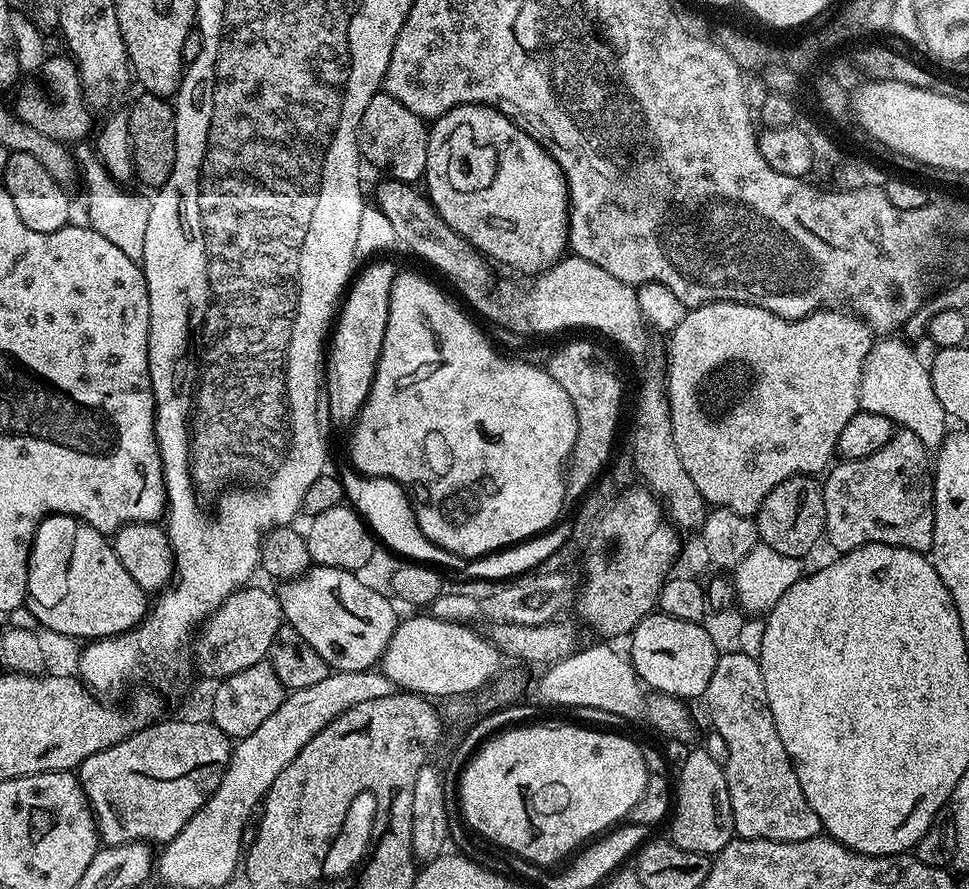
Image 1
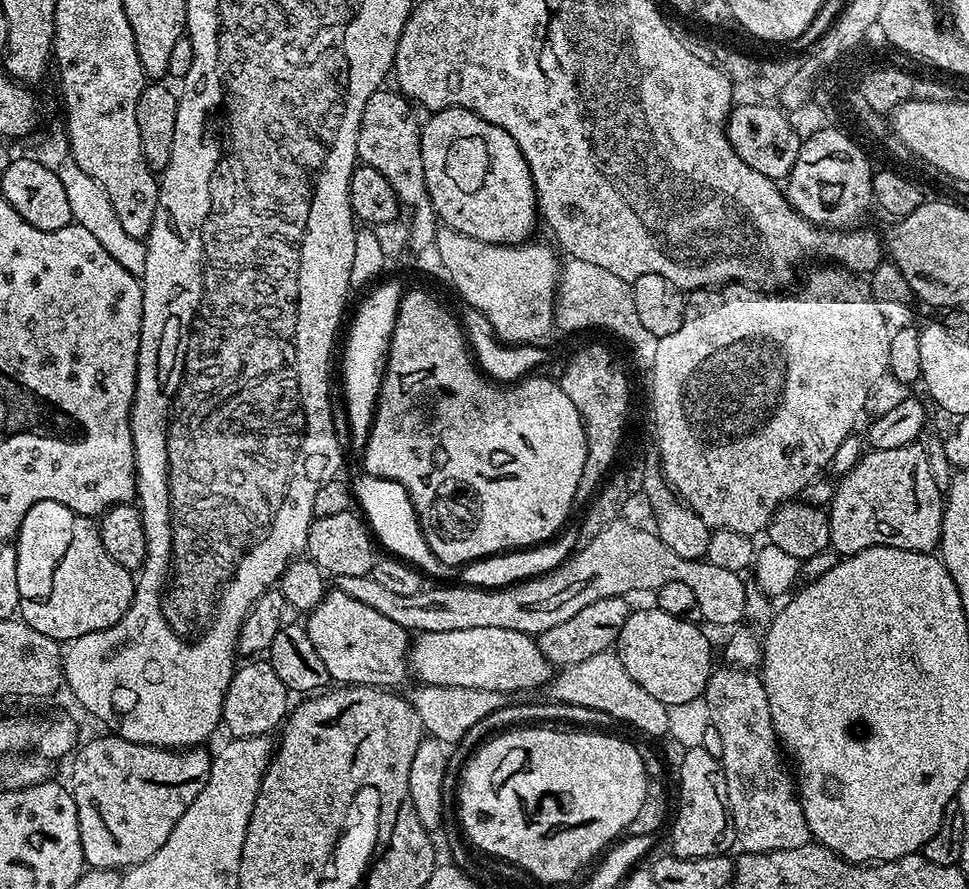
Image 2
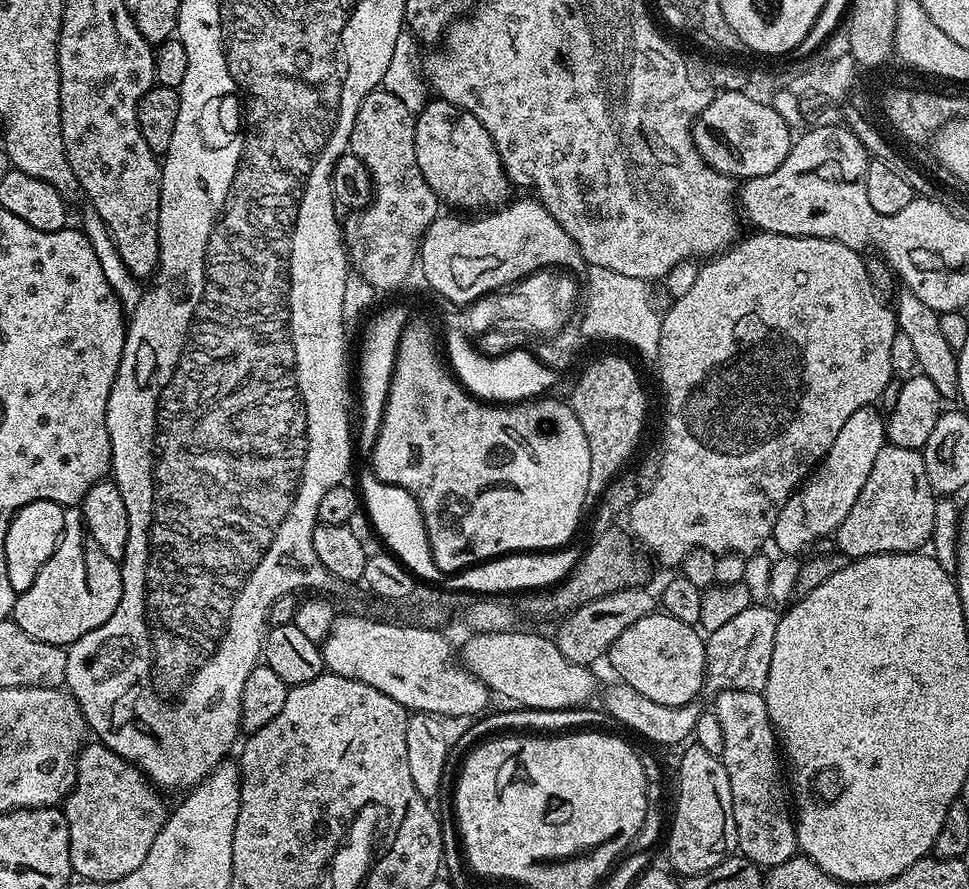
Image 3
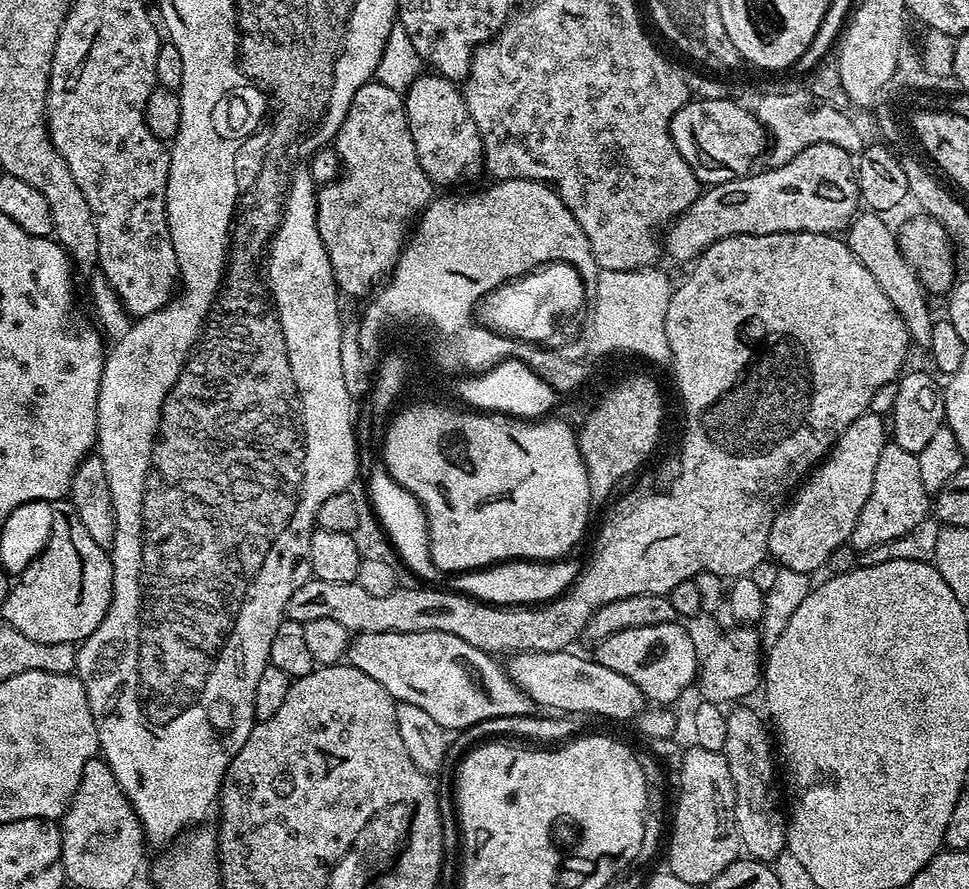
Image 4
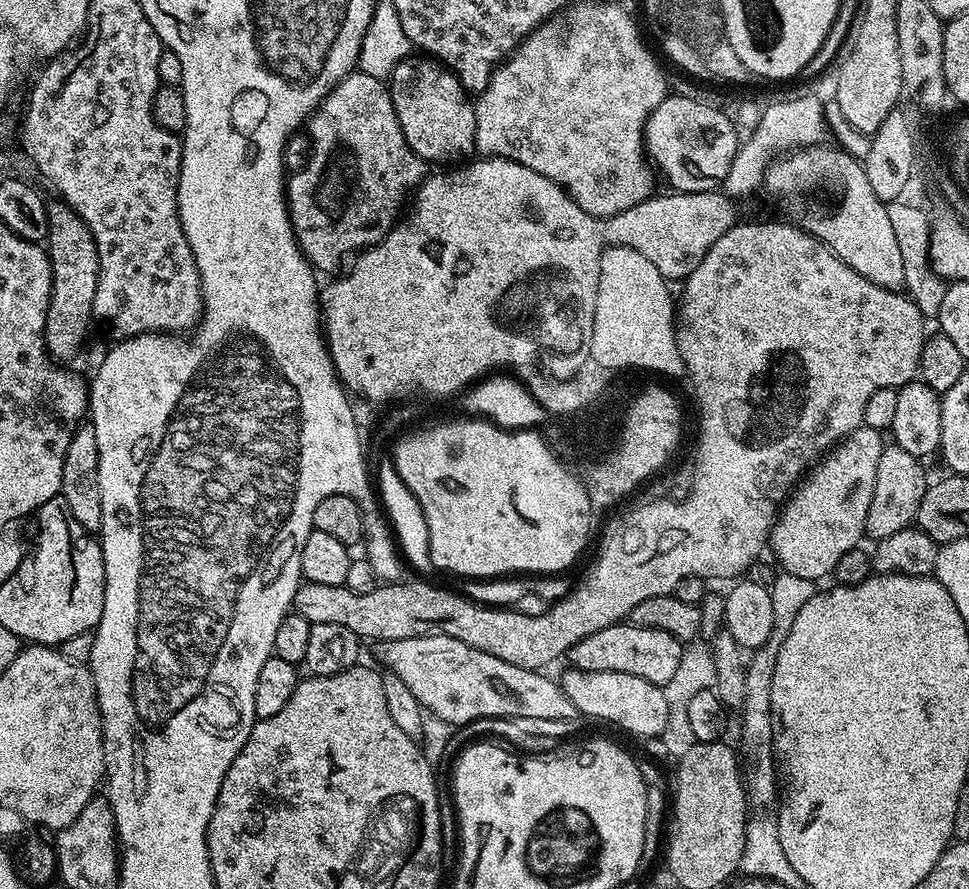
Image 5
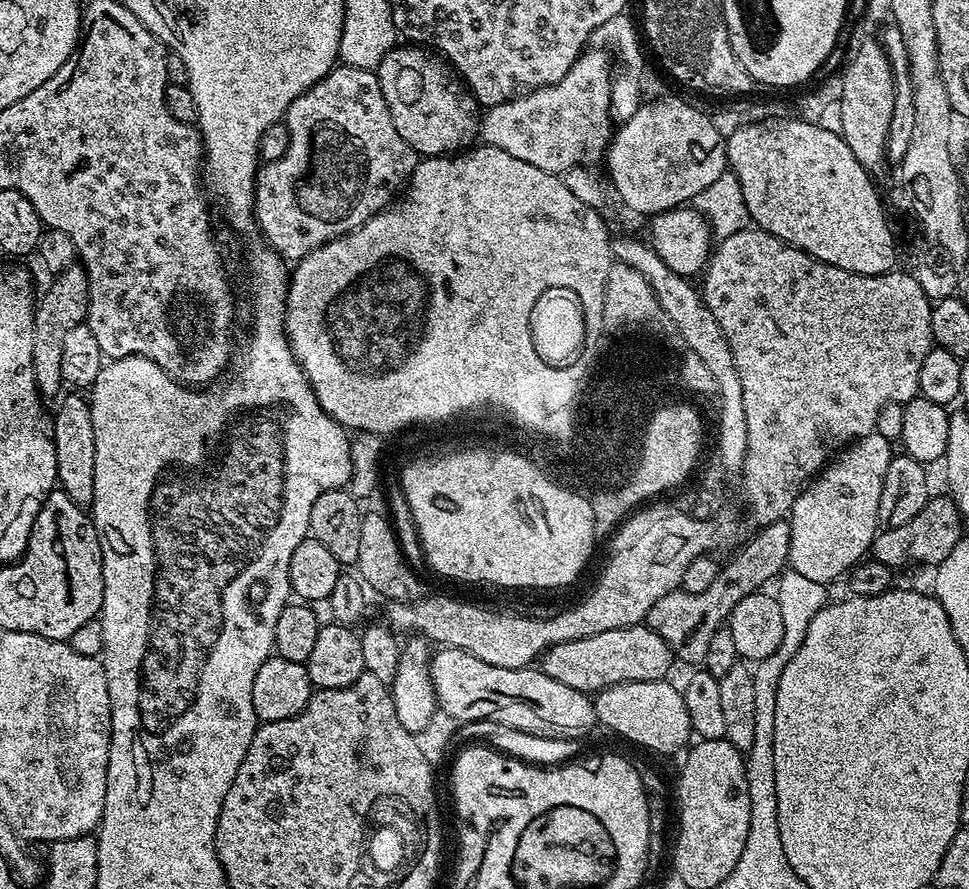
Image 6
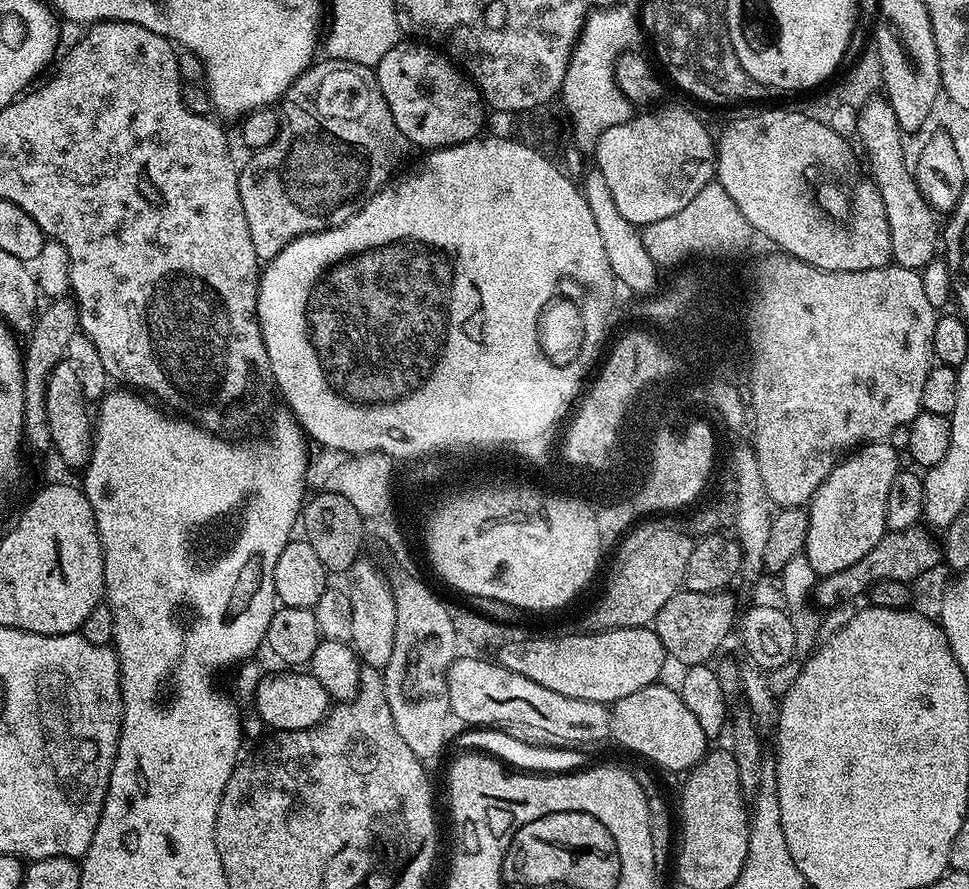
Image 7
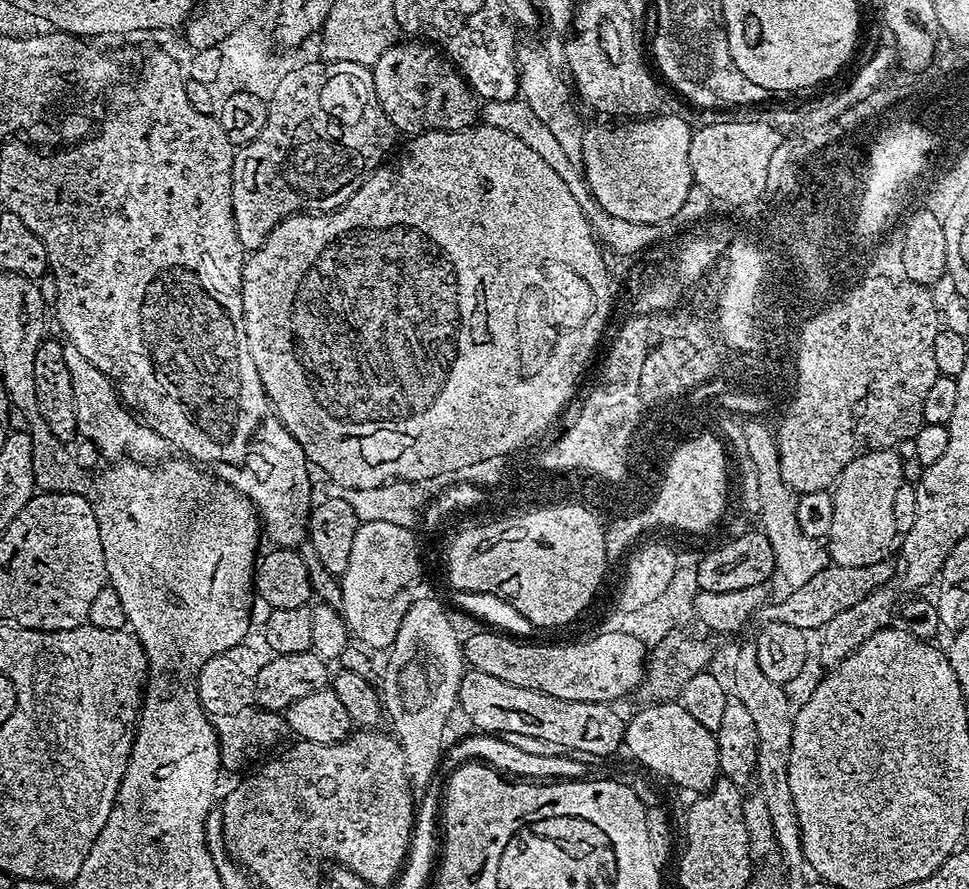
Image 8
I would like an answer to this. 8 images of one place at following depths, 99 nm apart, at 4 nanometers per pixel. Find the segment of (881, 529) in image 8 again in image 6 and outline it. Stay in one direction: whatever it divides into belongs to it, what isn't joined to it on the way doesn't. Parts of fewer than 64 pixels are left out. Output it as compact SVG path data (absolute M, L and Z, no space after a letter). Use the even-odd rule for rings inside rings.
M874 431L851 441L843 450L835 453L834 458L820 469L811 482L804 485L800 497L794 502L790 515L787 517L790 526L790 554L788 568L793 572L810 578L810 582L818 582L825 586L848 573L855 564L860 563L869 555L872 541L875 540L880 519L880 499L882 486L886 482L886 470L894 455L893 441L887 440L882 434Z

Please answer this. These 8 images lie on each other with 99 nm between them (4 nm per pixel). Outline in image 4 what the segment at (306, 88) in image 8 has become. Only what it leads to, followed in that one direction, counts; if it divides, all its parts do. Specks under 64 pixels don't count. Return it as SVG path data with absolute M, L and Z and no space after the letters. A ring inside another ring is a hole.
M375 82L363 84L358 94L354 94L350 110L346 110L334 147L340 155L342 173L335 184L325 184L317 191L316 225L330 258L337 289L345 297L367 297L395 268L414 221L434 198L434 185L426 170L422 170L422 162L418 162L418 150L414 150L414 138L410 138L404 96L390 90L390 86Z

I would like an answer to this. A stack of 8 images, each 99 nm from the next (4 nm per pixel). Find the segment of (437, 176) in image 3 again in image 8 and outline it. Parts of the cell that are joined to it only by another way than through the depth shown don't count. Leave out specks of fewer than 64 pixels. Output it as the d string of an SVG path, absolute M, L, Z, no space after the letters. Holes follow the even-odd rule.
M424 42L404 43L408 44L393 44L371 65L378 102L397 133L461 132L473 127L482 104L468 81L435 47Z

